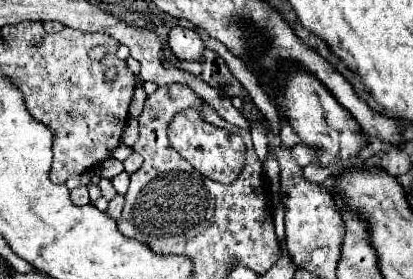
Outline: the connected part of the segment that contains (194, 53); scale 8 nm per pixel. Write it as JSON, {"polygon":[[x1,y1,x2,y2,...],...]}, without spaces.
{"polygon":[[178,25,170,29,168,45,178,59,186,59,186,61,200,61,200,55,204,51,204,43,194,31]]}

